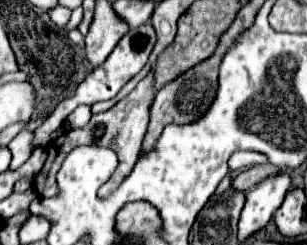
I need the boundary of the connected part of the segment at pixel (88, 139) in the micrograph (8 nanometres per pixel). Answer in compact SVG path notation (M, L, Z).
M154 67L152 71L136 85L136 89L126 95L124 99L118 101L118 105L114 105L112 109L92 115L90 123L80 127L80 129L70 129L64 135L60 135L58 139L54 139L46 151L48 151L48 159L42 167L42 171L36 175L34 179L34 189L40 197L56 197L58 195L58 183L56 183L56 173L60 169L60 163L64 161L64 157L78 145L102 145L102 147L110 147L116 155L118 155L118 167L112 173L112 177L102 185L98 190L98 196L104 198L108 196L110 191L114 191L114 187L118 187L118 183L122 181L122 175L130 173L130 167L134 167L134 163L138 161L140 153L142 153L142 141L148 129L148 121L150 121L150 107L154 103L156 97L156 87L154 87Z

